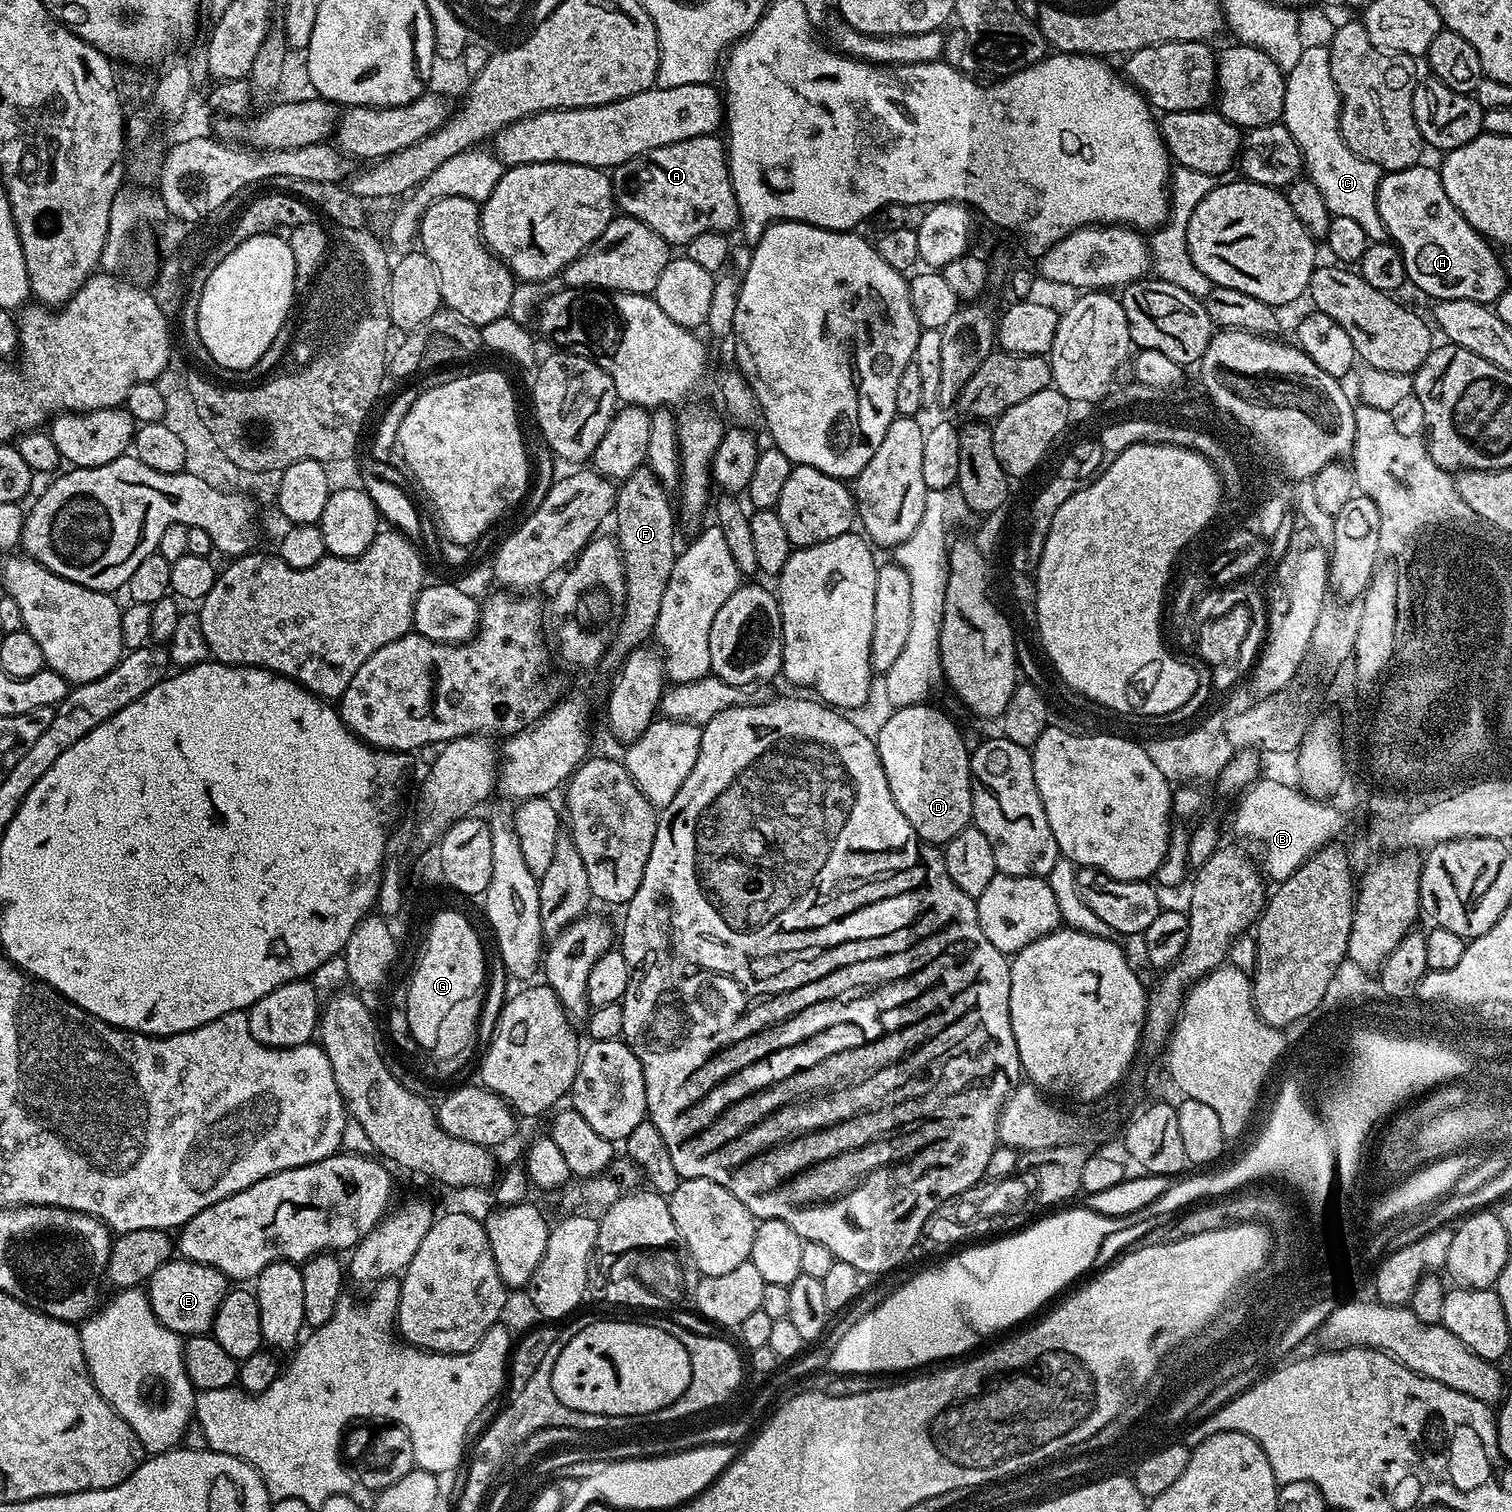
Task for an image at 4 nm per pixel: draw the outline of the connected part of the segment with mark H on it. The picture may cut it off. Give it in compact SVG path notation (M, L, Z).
M1421 162L1406 170L1384 172L1381 175L1376 201L1384 223L1384 231L1402 254L1410 284L1421 288L1426 295L1433 296L1433 301L1469 300L1489 306L1495 305L1496 299L1510 287L1510 277L1504 270L1503 259L1498 254L1496 257L1497 249L1476 232L1474 226L1466 222L1466 218L1462 218L1454 202L1446 198L1446 190L1442 190L1439 171L1435 167L1427 168L1426 164Z

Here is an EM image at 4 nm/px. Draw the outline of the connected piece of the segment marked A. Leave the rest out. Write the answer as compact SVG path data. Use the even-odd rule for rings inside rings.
M719 135L699 136L698 138L690 138L686 142L674 142L670 146L662 146L658 150L650 150L645 156L635 156L628 164L619 164L617 168L611 169L610 179L612 181L612 199L615 207L619 209L623 215L632 216L638 222L642 222L646 226L650 226L650 230L654 230L663 240L667 240L669 245L687 246L694 238L698 238L698 234L706 234L707 232L723 232L731 233L731 228L737 227L740 220L740 211L736 209L736 199L734 198L734 190L732 189L732 180L728 176L728 158L726 155L726 144L723 139L719 140Z

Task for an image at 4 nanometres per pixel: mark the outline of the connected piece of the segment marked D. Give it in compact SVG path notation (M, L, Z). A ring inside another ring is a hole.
M923 702L889 711L884 725L874 732L874 739L882 770L886 774L886 786L890 786L890 794L898 810L902 810L906 822L914 826L917 836L925 844L943 846L972 824L972 771L968 765L970 749L965 744L965 737L956 729L955 722L946 713L927 706Z

